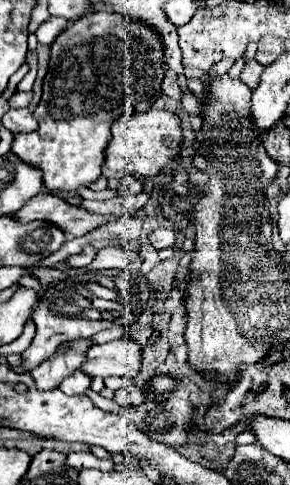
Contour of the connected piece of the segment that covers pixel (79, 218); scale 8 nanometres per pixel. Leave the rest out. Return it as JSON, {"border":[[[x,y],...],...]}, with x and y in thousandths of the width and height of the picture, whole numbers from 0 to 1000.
{"border":[[[166,396],[124,400],[110,416],[69,429],[55,437],[69,454],[166,454],[207,466],[221,478],[241,478],[248,487],[297,487],[310,474],[359,466],[379,454],[407,454],[407,445],[352,445],[352,441],[317,441],[276,425],[248,425],[228,412],[179,404]]]}

